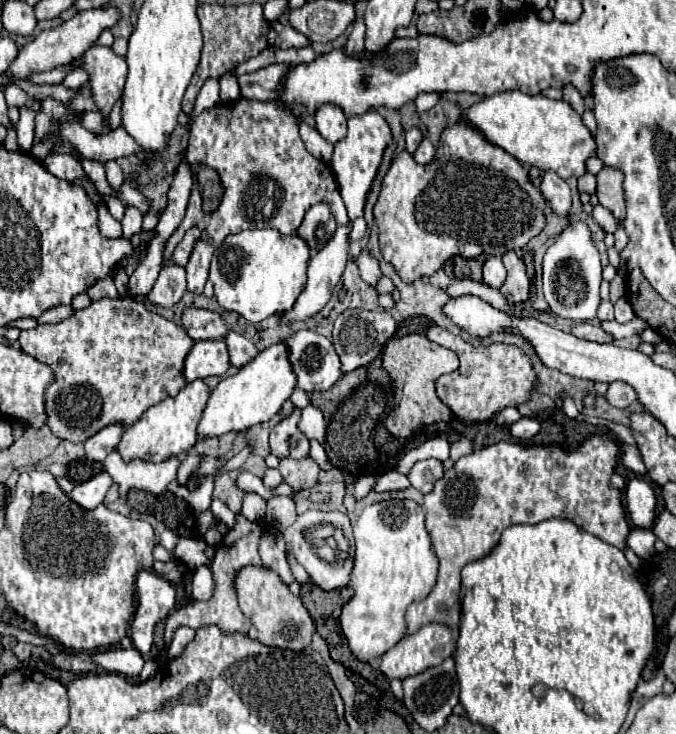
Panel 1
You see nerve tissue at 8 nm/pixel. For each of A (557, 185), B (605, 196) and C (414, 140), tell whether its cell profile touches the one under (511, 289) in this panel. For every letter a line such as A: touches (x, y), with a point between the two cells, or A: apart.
A: apart
B: apart
C: apart

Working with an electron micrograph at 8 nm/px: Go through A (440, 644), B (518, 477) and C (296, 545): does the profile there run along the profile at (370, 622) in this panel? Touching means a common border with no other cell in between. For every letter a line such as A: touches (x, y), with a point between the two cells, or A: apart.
A: touches (390, 648)
B: touches (437, 568)
C: touches (353, 552)

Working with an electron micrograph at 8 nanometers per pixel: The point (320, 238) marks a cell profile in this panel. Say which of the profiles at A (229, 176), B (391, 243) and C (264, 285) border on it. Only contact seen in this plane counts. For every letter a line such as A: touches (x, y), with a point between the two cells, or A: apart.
A: touches (312, 206)
B: apart
C: touches (306, 241)

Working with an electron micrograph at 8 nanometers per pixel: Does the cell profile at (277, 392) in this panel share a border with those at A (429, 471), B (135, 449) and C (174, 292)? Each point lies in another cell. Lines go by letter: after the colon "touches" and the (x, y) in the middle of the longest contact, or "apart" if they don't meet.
A: apart
B: touches (201, 415)
C: apart

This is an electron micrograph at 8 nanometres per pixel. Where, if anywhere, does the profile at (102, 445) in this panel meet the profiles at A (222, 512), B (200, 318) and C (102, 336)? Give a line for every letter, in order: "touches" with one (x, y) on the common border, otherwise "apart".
A: apart
B: apart
C: touches (104, 428)

